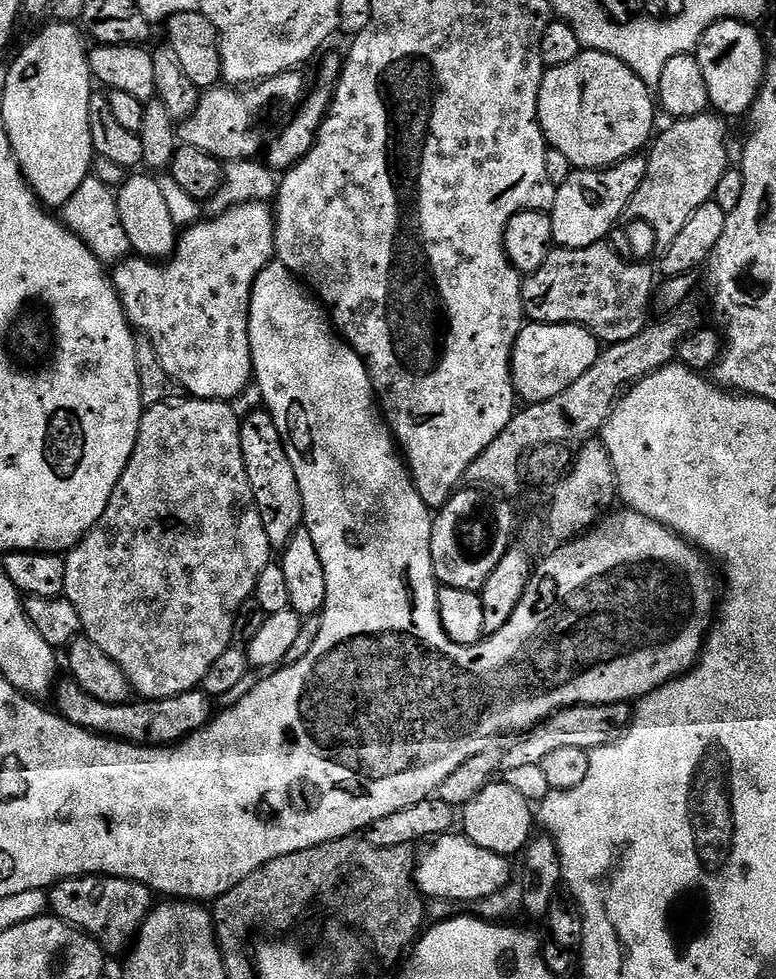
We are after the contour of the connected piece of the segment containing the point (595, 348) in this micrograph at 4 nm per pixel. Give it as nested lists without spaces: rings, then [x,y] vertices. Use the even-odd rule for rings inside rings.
[[[525,323],[512,348],[512,384],[517,397],[528,406],[553,399],[582,378],[594,366],[601,351],[601,341],[580,324]]]

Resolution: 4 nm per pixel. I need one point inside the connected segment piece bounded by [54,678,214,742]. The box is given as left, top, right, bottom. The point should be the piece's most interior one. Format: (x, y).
(170, 720)

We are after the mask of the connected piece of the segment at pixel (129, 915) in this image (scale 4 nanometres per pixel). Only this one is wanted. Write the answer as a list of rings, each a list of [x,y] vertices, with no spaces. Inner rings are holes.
[[[105,874],[70,876],[52,885],[48,892],[51,915],[92,937],[109,957],[127,953],[148,913],[154,907],[152,889],[137,880]]]

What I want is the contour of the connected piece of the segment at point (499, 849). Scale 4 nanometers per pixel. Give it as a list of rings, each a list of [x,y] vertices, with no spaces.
[[[489,782],[485,788],[480,789],[470,803],[463,805],[464,828],[463,835],[469,836],[475,844],[486,850],[496,852],[499,856],[515,857],[516,852],[528,847],[528,841],[534,835],[532,820],[534,824],[534,808],[530,805],[529,797],[523,796],[510,782],[496,784]]]

